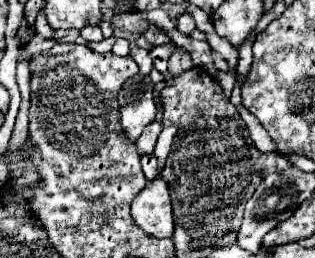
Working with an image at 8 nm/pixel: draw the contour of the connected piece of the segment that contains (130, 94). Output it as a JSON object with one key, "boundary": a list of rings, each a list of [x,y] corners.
{"boundary":[[[136,74],[128,78],[120,90],[120,122],[122,130],[128,134],[130,140],[136,140],[142,130],[154,122],[156,118],[156,104],[152,100],[154,82],[150,76]]]}

